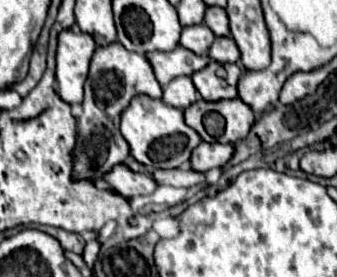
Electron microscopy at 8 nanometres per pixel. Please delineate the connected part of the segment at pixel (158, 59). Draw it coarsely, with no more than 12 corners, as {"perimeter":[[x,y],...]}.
{"perimeter":[[183,46],[147,52],[161,86],[211,62]]}

